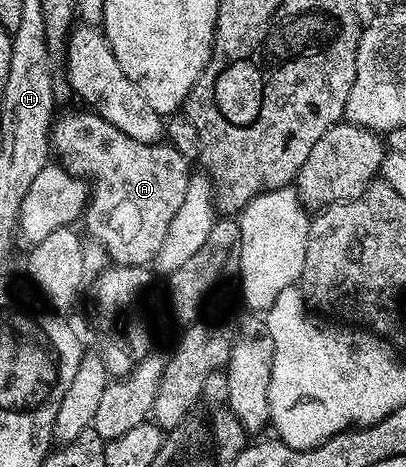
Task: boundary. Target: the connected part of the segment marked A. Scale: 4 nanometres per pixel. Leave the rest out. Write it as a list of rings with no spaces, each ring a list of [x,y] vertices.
[[[84,112],[61,113],[52,127],[52,148],[56,156],[61,156],[61,168],[85,179],[93,177],[89,200],[83,210],[84,232],[89,232],[93,236],[90,238],[106,250],[110,262],[130,267],[142,267],[148,261],[150,264],[156,258],[159,247],[163,247],[163,239],[167,236],[171,219],[175,219],[175,211],[183,207],[183,195],[187,195],[187,183],[191,176],[190,162],[168,143],[139,143],[131,139],[131,135],[123,135],[119,127],[111,127],[111,123],[98,113]]]

